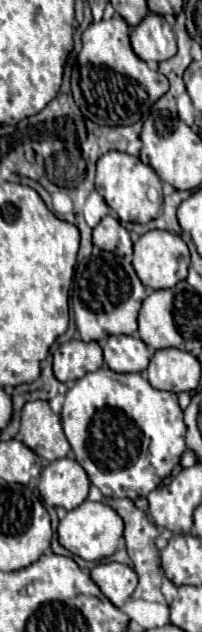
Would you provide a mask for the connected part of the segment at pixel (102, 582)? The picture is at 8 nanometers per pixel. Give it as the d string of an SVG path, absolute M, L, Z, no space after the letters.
M101 563L91 569L91 579L115 607L121 607L137 587L137 573L123 563Z

